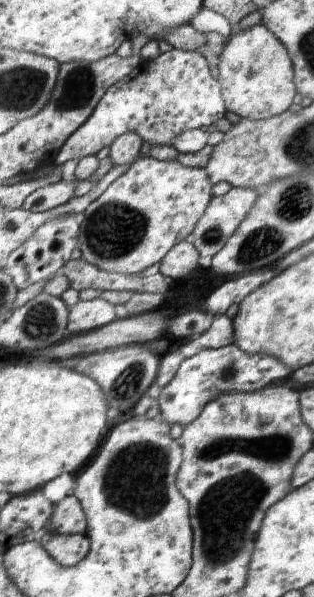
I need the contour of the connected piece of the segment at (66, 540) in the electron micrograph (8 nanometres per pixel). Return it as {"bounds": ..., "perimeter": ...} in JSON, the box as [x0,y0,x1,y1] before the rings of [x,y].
{"bounds":[38,523,90,567],"perimeter":[[[48,523],[38,538],[48,555],[64,567],[74,567],[80,563],[90,551],[90,541],[84,534],[63,535],[52,533]]]}

